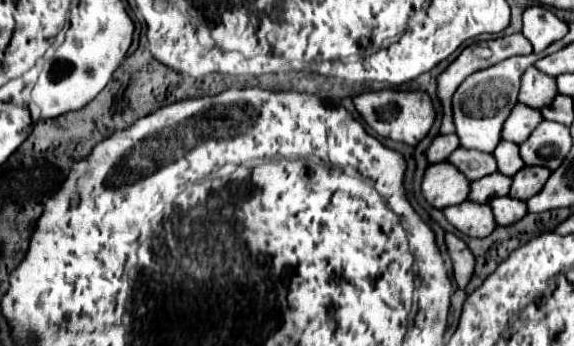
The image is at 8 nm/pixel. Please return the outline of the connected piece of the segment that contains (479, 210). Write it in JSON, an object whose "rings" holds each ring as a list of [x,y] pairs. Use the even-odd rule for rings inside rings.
{"rings":[[[465,200],[457,206],[443,208],[443,214],[449,220],[449,224],[453,224],[459,232],[471,238],[485,238],[497,226],[491,218],[491,208],[487,204]]]}

